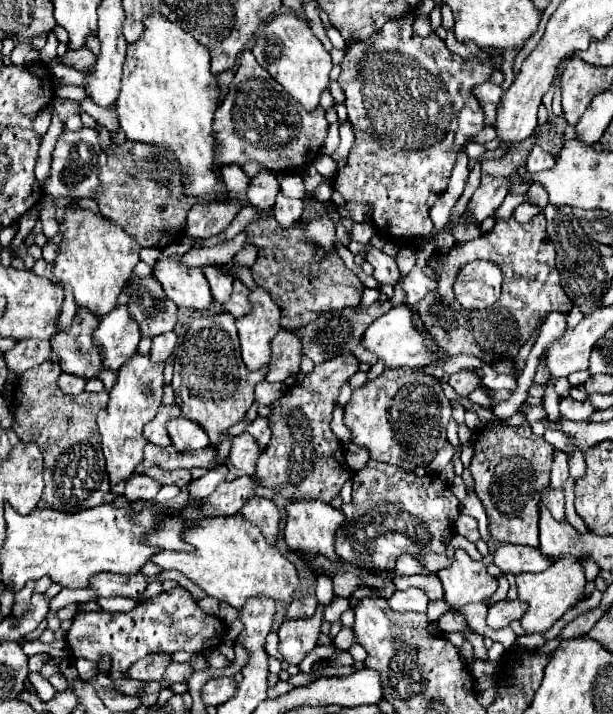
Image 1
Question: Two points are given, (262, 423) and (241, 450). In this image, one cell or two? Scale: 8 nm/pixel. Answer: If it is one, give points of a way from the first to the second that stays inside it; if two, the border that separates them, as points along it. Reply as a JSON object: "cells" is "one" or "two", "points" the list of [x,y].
{"cells":"two","points":[[245,431],[248,434],[250,434],[250,436],[253,436],[254,440],[256,440],[257,443],[259,443],[259,447],[263,449]]}

